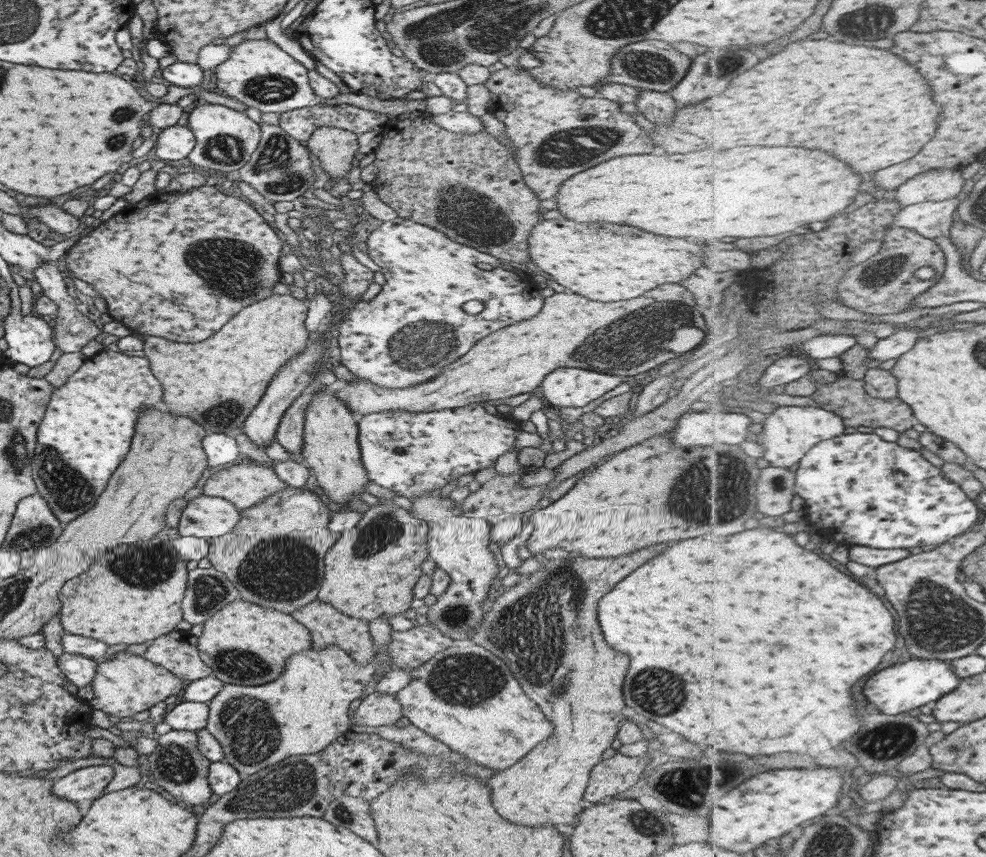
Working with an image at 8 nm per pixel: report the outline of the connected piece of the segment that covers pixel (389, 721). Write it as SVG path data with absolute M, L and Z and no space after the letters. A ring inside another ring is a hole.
M373 692L361 698L359 706L349 714L349 722L359 726L393 725L401 716L401 705L394 694Z

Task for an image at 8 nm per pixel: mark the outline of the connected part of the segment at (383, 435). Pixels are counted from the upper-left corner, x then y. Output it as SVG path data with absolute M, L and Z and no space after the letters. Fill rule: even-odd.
M479 403L467 404L459 408L445 408L433 412L375 412L361 416L357 424L357 443L367 479L371 483L392 490L394 494L415 498L425 492L443 488L447 481L455 480L463 474L474 474L477 470L493 467L503 454L514 450L515 436L519 423L503 414L491 415Z

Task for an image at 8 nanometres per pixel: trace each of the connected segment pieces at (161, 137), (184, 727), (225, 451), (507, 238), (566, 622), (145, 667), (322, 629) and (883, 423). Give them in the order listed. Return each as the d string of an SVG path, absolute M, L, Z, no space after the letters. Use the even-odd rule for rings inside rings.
M173 124L161 127L154 144L155 154L160 160L181 160L194 145L194 138L188 127Z
M182 701L163 715L163 722L173 730L195 732L204 728L208 712L207 703Z
M219 432L205 434L201 438L201 447L205 452L209 468L233 464L237 458L241 457L233 434L219 434Z
M421 112L417 117L412 117L411 119L401 121L389 119L387 123L379 128L378 132L381 135L381 142L373 150L372 161L372 164L377 167L377 173L375 178L369 183L370 188L377 193L379 200L383 204L387 204L402 219L409 219L417 224L429 226L429 228L442 232L453 242L477 249L479 252L489 253L500 262L529 262L527 236L533 230L533 226L539 222L539 219L537 219L539 218L539 211L537 211L539 204L537 203L538 198L535 196L535 192L523 182L522 172L514 158L511 157L511 153L497 139L484 131L479 131L479 133L453 133L439 128L435 123L431 123L430 116L431 114L428 112Z
M669 541L648 546L643 548L643 550L637 550L637 552L629 554L629 556L621 556L621 558L613 558L613 560L589 560L589 558L581 560L579 554L567 558L560 557L547 559L542 563L543 567L540 570L529 575L527 578L521 578L520 582L514 586L504 588L505 592L503 592L503 594L499 594L497 598L491 600L491 607L489 610L485 611L485 614L483 614L483 620L477 624L475 632L471 634L469 644L479 645L485 648L486 651L491 652L491 654L497 656L497 658L501 659L503 663L507 664L509 670L513 672L513 676L517 676L517 682L521 684L523 692L525 692L535 704L539 704L541 712L545 712L545 718L553 720L553 722L551 722L551 724L553 724L553 736L551 736L549 740L545 740L545 744L539 744L539 746L535 748L535 750L541 750L545 758L531 760L533 764L525 764L523 760L519 760L515 766L505 768L505 770L493 774L493 776L487 780L487 788L489 788L489 792L491 792L491 804L493 804L495 812L497 812L501 818L505 818L505 820L509 820L509 822L513 822L513 824L533 826L533 828L537 828L537 824L539 824L539 826L541 826L541 824L553 824L553 826L555 826L555 824L573 824L575 814L581 810L579 800L581 800L583 790L585 790L585 787L587 786L590 772L601 760L601 754L603 754L603 751L607 750L611 742L613 742L613 739L616 738L616 732L618 731L619 723L622 719L621 711L624 709L623 706L625 706L625 704L623 704L623 698L621 698L621 686L623 686L623 680L625 680L623 676L625 676L625 672L627 672L627 660L625 660L625 656L621 656L619 652L611 652L611 650L607 648L607 644L603 642L603 638L601 638L601 630L599 630L599 626L597 626L597 618L595 618L595 606L597 606L597 600L599 600L605 592L609 592L609 590L611 590L621 578L625 578L629 572L633 572L635 568L639 568L641 564L645 564L647 560L651 560L653 556L657 556L661 550L665 550L665 548L671 546L669 544L671 542L676 544L677 541Z
M122 651L117 652L110 660L97 663L95 676L89 685L93 691L93 698L88 701L91 709L101 710L105 715L119 718L127 718L149 710L157 702L163 702L167 696L176 695L184 687L181 680L163 666L149 662L143 656Z
M316 599L303 604L301 608L297 608L290 615L309 631L311 648L321 650L325 646L337 646L343 652L347 652L361 666L365 666L365 664L369 664L373 660L375 651L373 650L371 635L369 635L369 629L367 629L365 620L345 616L345 614L335 610L333 606L329 606L325 602L319 602Z
M836 375L836 380L830 384L820 384L814 396L816 406L842 416L846 426L869 426L874 428L892 428L898 433L905 433L915 426L916 414L913 409L899 396L891 399L877 398L867 392L866 380L857 380L857 376Z

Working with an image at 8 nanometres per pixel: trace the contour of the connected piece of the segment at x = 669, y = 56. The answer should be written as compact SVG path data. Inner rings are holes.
M641 40L621 46L609 60L610 72L596 84L617 83L634 89L665 92L673 88L689 68L691 58L673 49L669 43L660 40Z

